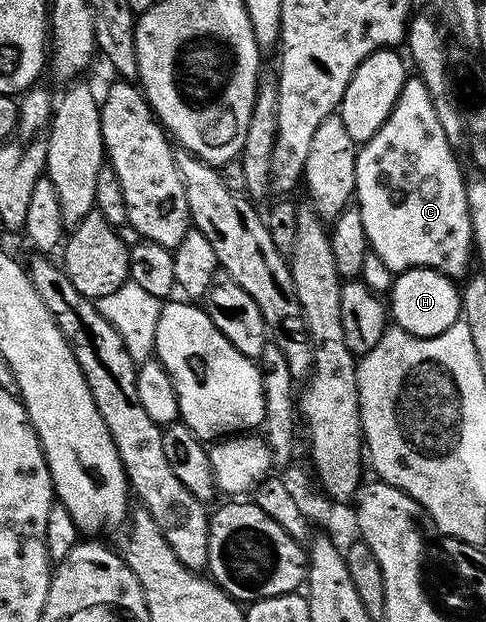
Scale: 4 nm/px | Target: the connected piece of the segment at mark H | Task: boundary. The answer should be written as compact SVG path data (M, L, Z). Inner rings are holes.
M410 268L398 273L391 287L390 319L394 327L405 330L417 338L433 338L437 334L445 334L449 326L460 323L460 291L460 285L452 277L441 274L437 270Z

